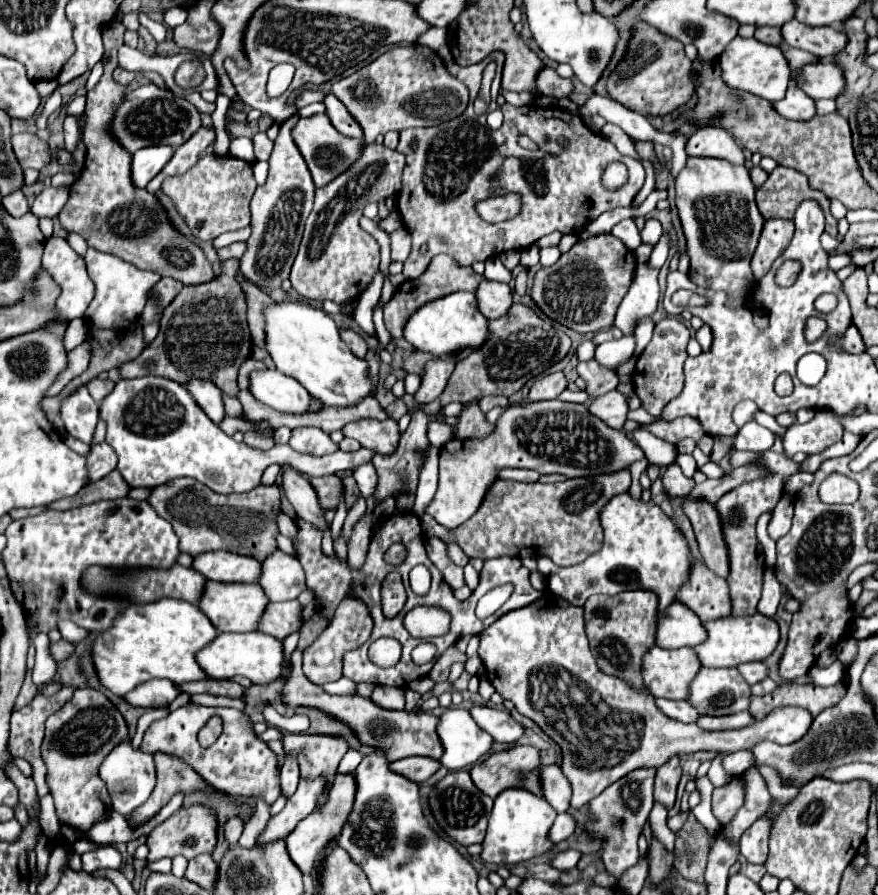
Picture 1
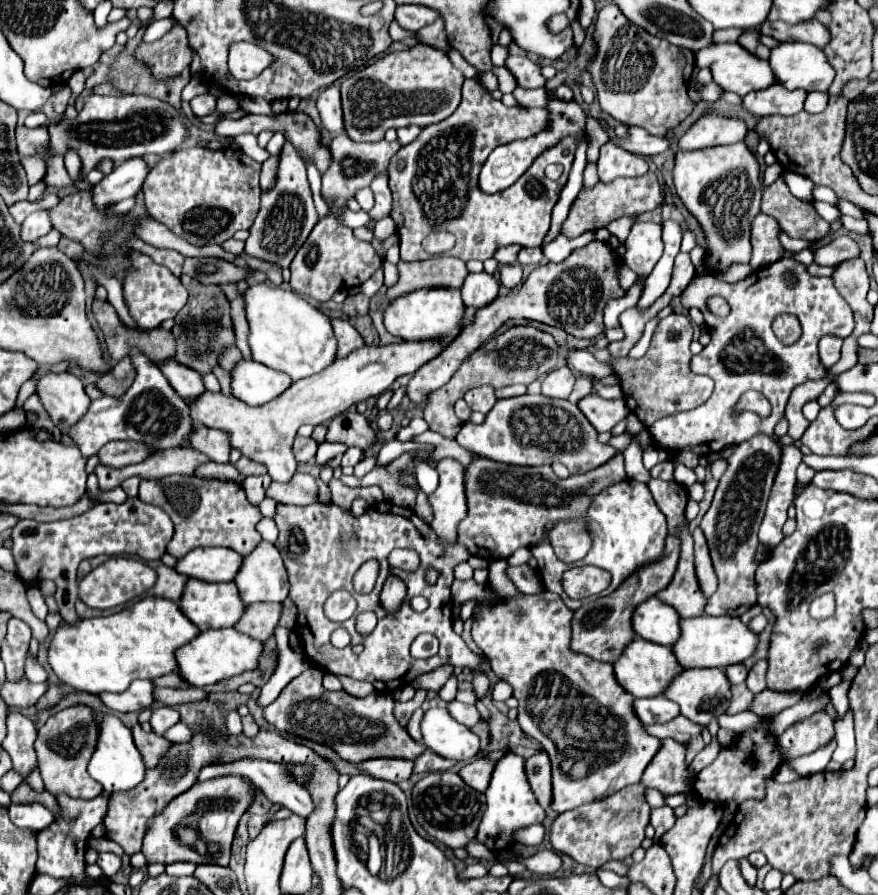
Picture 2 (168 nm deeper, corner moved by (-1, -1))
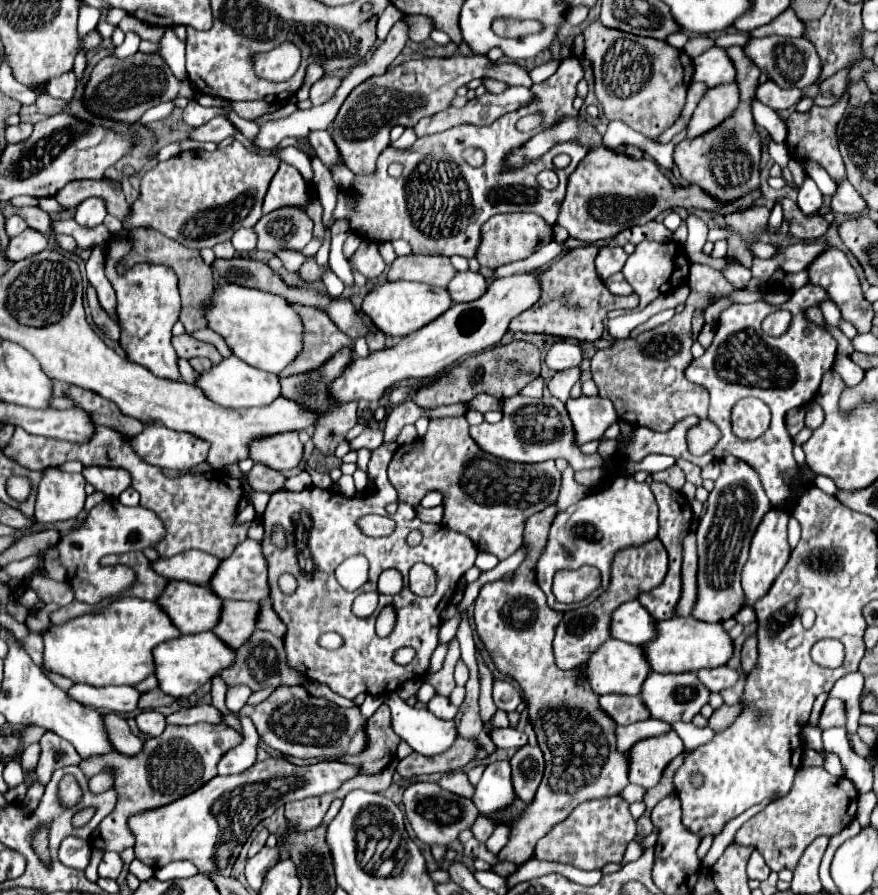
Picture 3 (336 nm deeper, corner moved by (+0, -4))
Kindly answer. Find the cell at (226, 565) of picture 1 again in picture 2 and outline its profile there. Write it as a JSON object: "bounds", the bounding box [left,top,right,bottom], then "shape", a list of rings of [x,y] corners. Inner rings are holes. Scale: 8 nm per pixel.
{"bounds":[177,549,243,581],"shape":[[[193,549],[177,561],[177,571],[201,581],[233,581],[243,559],[231,549]]]}

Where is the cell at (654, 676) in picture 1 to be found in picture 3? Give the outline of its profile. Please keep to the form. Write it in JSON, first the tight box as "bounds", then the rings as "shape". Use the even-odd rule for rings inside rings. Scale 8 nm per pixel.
{"bounds":[586,640,650,696],"shape":[[[606,640],[606,644],[602,644],[594,656],[590,656],[590,660],[586,662],[586,680],[588,686],[594,690],[594,694],[602,696],[602,694],[638,694],[646,676],[650,674],[650,666],[642,654],[642,648],[622,642],[622,640]]]}

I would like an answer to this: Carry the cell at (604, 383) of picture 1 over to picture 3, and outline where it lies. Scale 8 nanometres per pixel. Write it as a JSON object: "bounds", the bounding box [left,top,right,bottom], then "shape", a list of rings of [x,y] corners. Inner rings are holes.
{"bounds":[544,340,582,372],"shape":[[[568,340],[566,342],[556,342],[548,350],[544,362],[546,362],[546,366],[550,370],[556,370],[556,372],[572,368],[572,366],[580,366],[580,362],[582,362],[582,350],[580,350],[578,344],[568,342]]]}

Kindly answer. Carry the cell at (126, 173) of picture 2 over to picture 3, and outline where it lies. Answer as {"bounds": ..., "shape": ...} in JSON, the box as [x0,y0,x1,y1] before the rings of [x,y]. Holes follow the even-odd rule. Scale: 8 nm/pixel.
{"bounds":[74,198,106,228],"shape":[[[88,198],[88,200],[84,200],[76,208],[76,214],[74,214],[74,220],[80,226],[88,226],[88,228],[94,228],[94,226],[102,224],[104,218],[106,218],[106,208],[104,208],[104,202],[100,198]]]}

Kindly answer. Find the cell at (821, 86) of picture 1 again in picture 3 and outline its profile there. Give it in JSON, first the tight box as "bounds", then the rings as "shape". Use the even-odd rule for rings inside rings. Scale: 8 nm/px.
{"bounds":[744,36,820,88],"shape":[[[766,36],[766,38],[752,38],[744,44],[746,56],[778,86],[782,88],[806,88],[814,84],[820,76],[820,58],[816,54],[814,44],[806,40],[804,36],[800,38],[784,38],[784,36]]]}

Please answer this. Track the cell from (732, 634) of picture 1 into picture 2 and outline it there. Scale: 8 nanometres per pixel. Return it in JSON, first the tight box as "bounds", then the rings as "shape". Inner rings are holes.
{"bounds":[673,617,759,667],"shape":[[[695,617],[695,619],[681,619],[681,637],[673,645],[673,653],[677,661],[685,667],[721,667],[733,663],[743,663],[749,659],[759,643],[759,635],[751,631],[739,617]]]}

